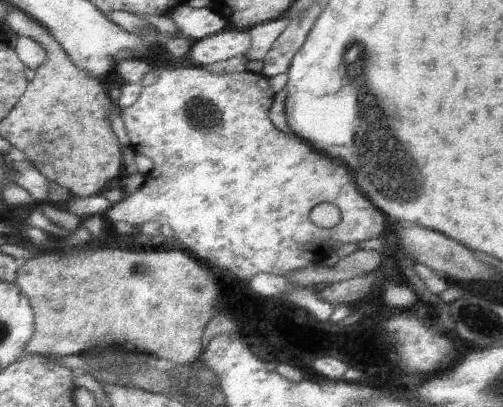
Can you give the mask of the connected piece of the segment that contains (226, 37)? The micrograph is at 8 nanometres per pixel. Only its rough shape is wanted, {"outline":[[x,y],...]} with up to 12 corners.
{"outline":[[227,27],[192,43],[195,64],[245,56],[250,30]]}

